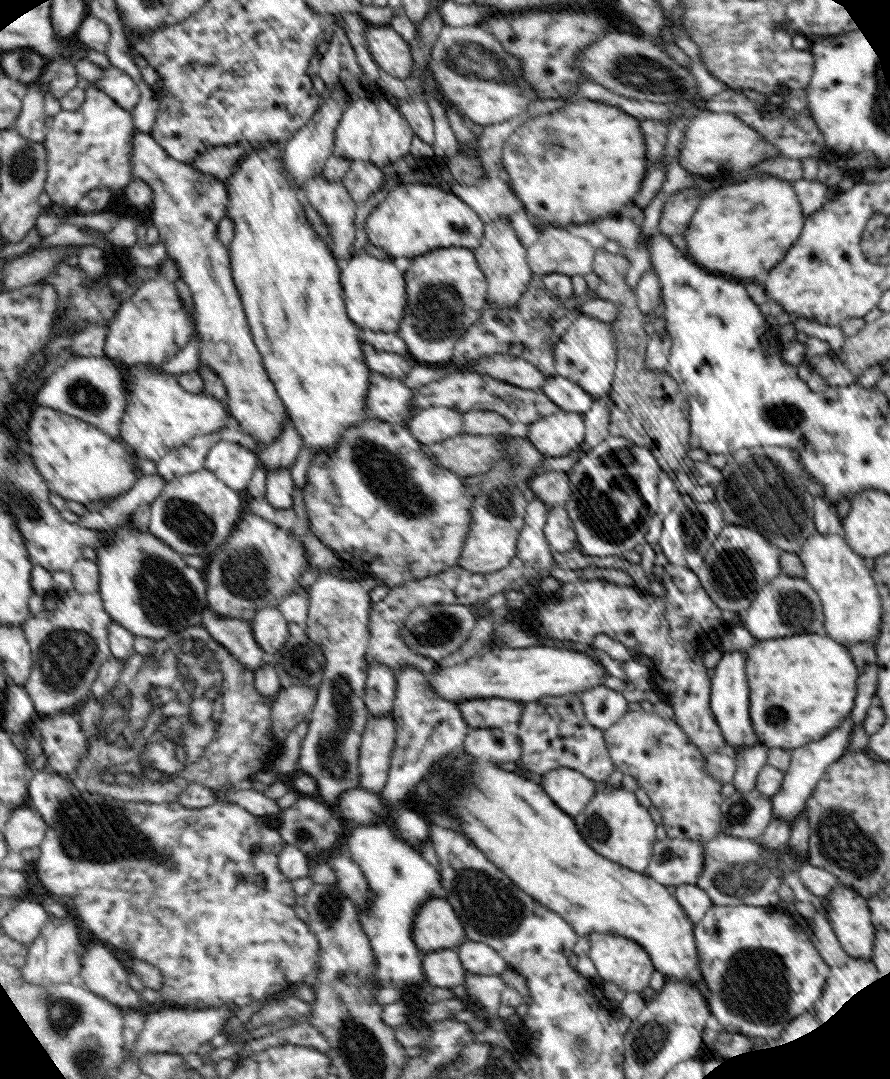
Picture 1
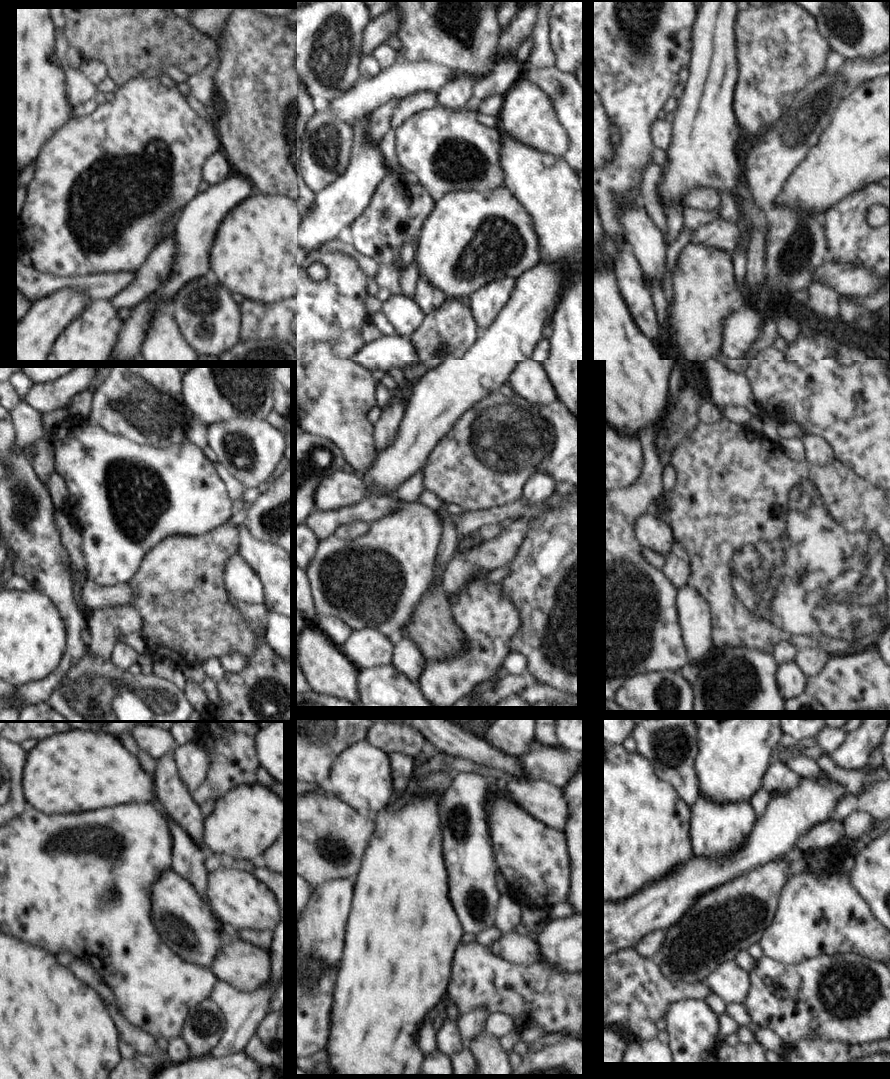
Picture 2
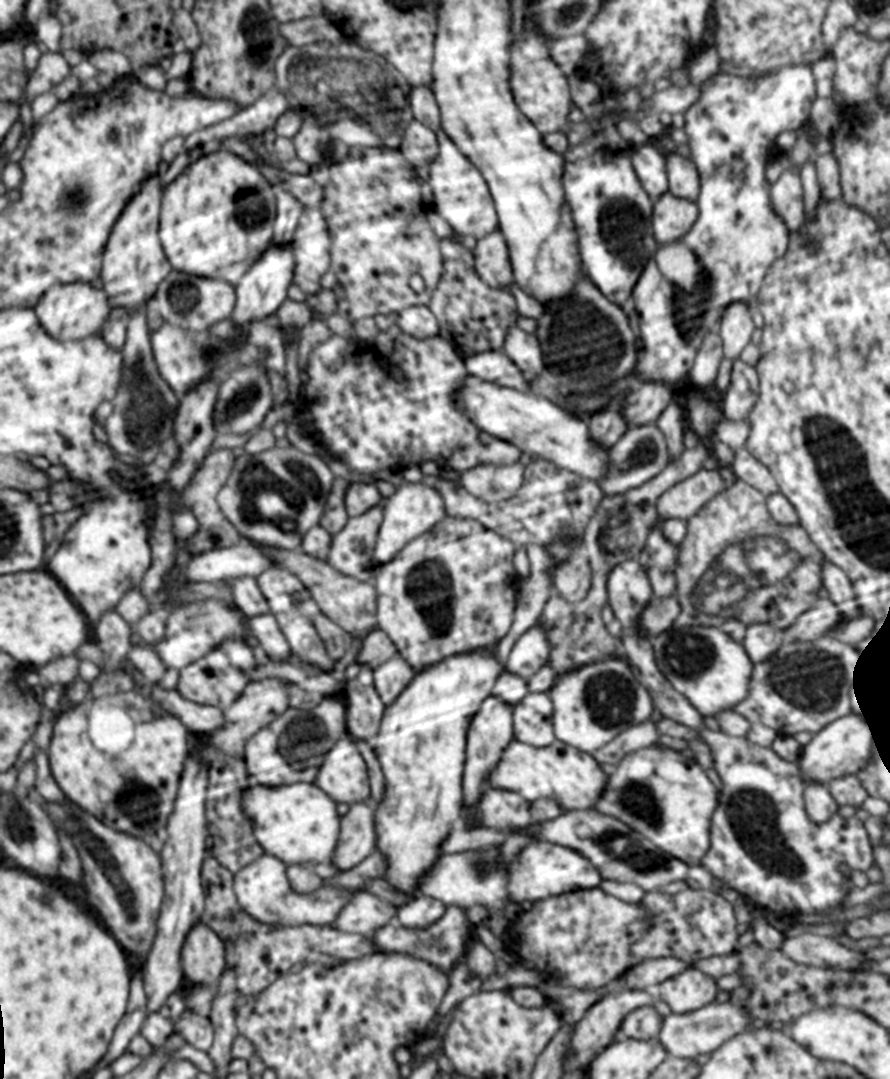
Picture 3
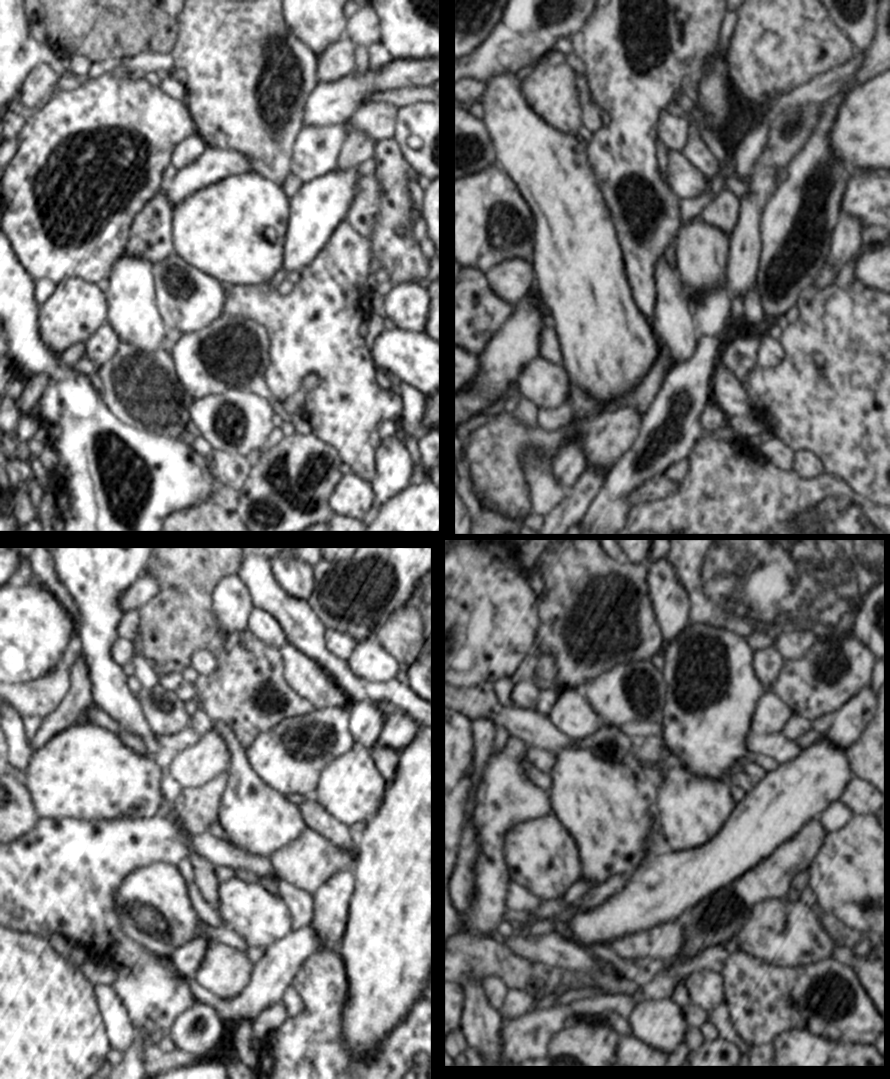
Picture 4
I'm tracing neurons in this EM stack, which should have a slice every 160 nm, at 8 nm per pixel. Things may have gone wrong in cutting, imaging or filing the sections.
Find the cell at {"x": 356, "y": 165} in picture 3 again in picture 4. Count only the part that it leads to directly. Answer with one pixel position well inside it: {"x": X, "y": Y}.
{"x": 400, "y": 254}

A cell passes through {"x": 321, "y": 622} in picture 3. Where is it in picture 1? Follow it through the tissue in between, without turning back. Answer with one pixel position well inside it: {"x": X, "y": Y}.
{"x": 487, "y": 424}

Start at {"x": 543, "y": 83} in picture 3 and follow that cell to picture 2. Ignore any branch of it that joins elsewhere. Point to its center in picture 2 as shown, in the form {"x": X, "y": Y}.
{"x": 526, "y": 114}

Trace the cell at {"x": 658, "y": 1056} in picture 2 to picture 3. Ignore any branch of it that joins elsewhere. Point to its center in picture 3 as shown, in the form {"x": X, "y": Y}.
{"x": 691, "y": 1035}

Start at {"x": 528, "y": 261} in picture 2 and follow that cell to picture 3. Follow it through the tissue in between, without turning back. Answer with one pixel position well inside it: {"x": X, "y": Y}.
{"x": 463, "y": 200}

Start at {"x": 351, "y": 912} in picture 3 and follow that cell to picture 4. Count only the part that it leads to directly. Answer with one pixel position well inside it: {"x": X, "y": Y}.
{"x": 272, "y": 975}

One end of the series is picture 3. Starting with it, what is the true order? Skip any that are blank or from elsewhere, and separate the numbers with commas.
3, 1, 4, 2

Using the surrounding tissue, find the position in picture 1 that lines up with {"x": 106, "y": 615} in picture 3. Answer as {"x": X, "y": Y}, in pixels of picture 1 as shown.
{"x": 675, "y": 285}

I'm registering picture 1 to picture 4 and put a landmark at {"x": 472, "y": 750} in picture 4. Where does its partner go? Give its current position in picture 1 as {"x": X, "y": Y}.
{"x": 276, "y": 379}

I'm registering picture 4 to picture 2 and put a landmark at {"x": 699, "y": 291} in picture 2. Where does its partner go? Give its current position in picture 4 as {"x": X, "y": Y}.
{"x": 710, "y": 284}

